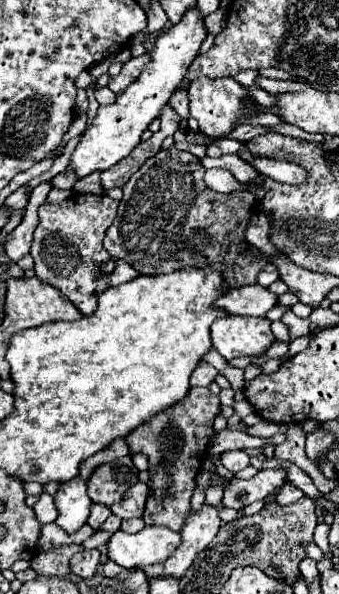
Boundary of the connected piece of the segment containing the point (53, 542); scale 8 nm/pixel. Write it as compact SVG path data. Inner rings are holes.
M47 524L41 528L41 534L39 534L39 540L37 540L37 546L39 550L51 550L55 546L61 546L61 544L81 544L83 540L87 540L95 530L89 526L89 524L83 524L77 532L73 534L67 534L63 532L57 524Z

